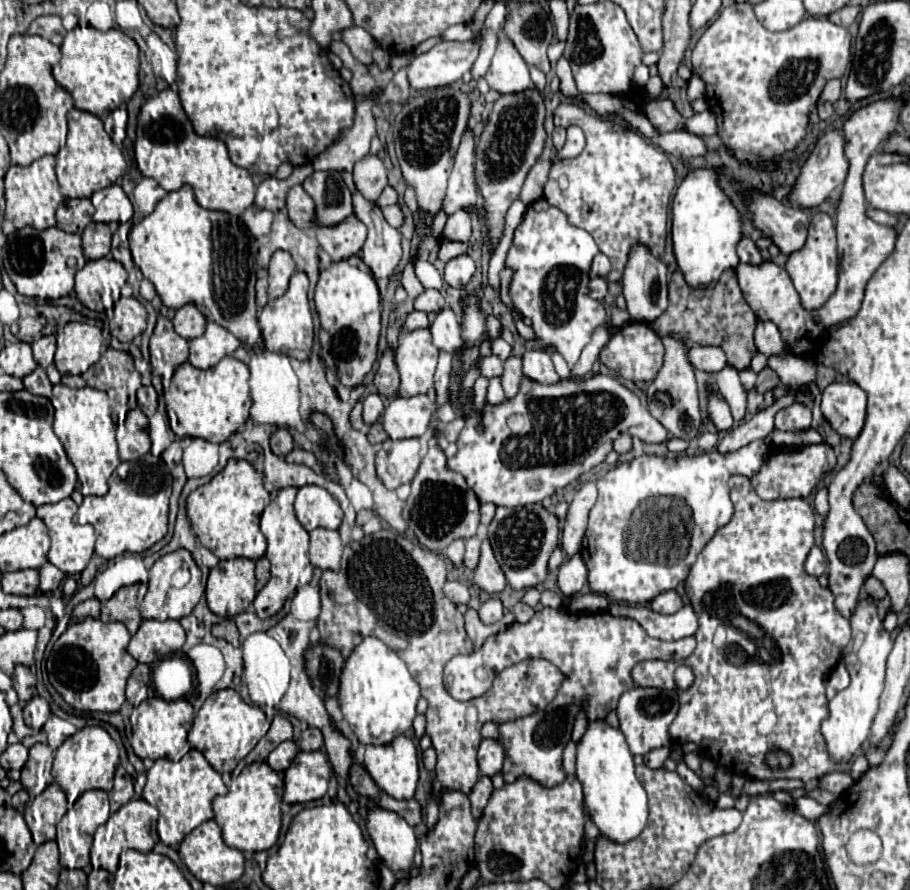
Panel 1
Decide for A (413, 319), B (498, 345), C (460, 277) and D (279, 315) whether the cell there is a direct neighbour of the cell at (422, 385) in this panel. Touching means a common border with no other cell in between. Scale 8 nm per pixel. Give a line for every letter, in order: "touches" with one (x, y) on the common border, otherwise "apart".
A: touches (415, 329)
B: apart
C: apart
D: apart

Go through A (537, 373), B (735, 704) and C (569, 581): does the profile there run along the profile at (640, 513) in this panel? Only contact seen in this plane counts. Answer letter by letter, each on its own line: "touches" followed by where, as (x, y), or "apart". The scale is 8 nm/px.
A: apart
B: touches (721, 525)
C: touches (586, 569)

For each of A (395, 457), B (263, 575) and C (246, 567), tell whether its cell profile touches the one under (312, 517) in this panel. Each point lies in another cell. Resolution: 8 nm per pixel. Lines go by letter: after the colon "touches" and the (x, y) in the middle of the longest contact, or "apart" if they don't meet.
A: apart
B: apart
C: apart

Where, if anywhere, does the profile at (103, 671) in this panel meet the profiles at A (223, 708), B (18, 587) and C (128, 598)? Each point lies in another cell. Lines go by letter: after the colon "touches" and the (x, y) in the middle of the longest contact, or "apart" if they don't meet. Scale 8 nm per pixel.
A: apart
B: apart
C: touches (116, 621)

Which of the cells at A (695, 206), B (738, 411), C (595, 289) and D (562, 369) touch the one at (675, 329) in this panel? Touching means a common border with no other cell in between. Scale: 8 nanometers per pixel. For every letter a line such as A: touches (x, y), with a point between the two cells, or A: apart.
A: touches (702, 286)
B: touches (733, 366)
C: apart
D: apart

